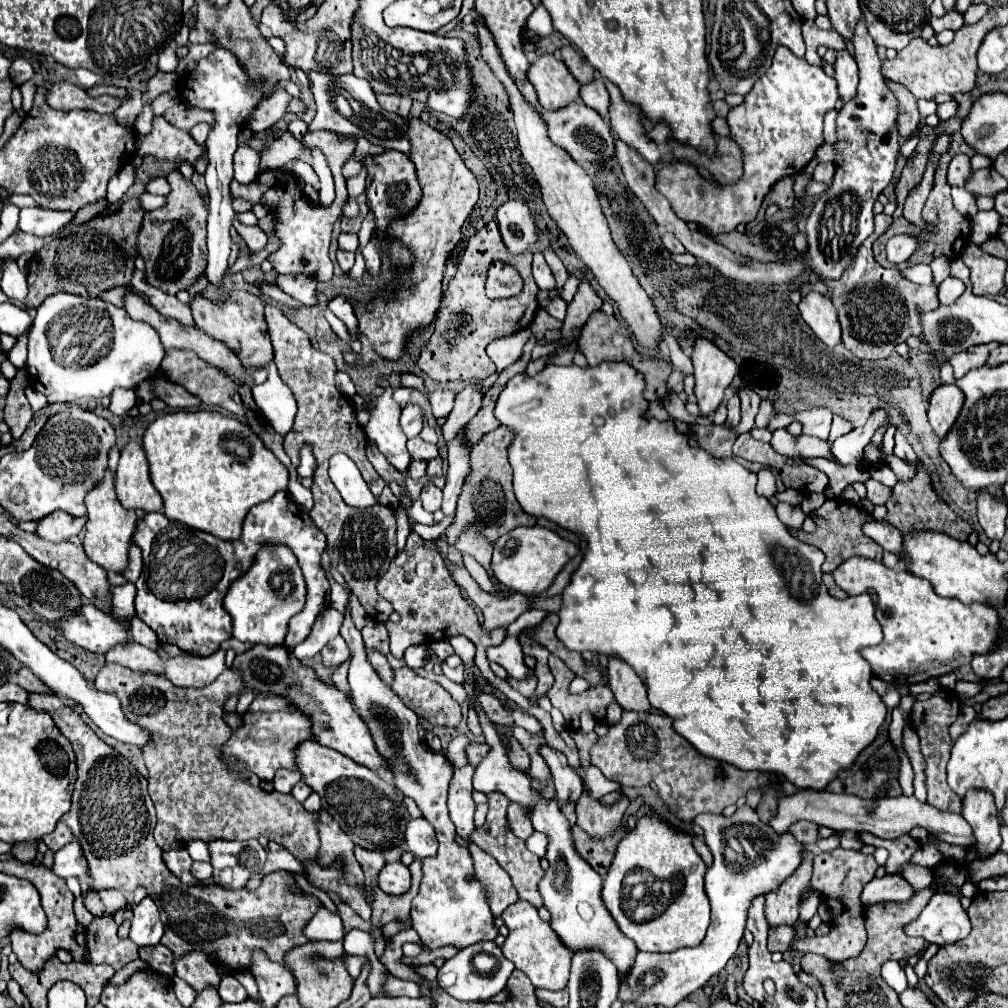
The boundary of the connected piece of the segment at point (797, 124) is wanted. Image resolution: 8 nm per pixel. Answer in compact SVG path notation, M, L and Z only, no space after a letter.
M781 46L771 68L755 82L743 104L731 108L727 116L731 140L741 148L743 176L735 184L719 184L701 176L691 164L671 162L657 172L655 188L685 222L695 222L713 236L731 232L735 226L755 220L767 192L781 178L799 174L813 160L815 150L823 144L823 116L835 104L835 80Z

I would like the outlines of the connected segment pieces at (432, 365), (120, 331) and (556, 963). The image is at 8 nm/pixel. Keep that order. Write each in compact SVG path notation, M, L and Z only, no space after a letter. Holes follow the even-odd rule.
M489 222L481 230L475 232L475 236L469 238L465 250L461 252L461 260L457 264L455 276L449 280L441 306L435 314L435 328L427 342L427 346L421 350L419 356L419 368L425 376L433 378L435 382L447 384L447 382L471 382L471 380L485 380L487 376L495 374L495 364L485 354L485 346L499 338L507 336L511 332L523 330L533 322L533 316L539 308L539 286L533 280L531 274L531 254L523 256L511 256L501 240L499 228L495 222ZM493 260L513 262L519 272L523 272L523 292L509 300L489 300L485 296L485 282L487 282L487 270Z
M59 292L49 296L39 308L35 308L35 318L29 328L29 358L27 358L27 374L29 382L35 390L43 392L53 402L83 402L83 400L99 400L103 396L111 396L115 386L135 388L139 382L153 378L159 372L159 364L165 356L165 348L159 340L155 328L143 322L135 322L127 316L123 308L117 308L99 298L83 298L67 292Z
M517 900L501 914L501 918L505 920L505 926L509 928L509 936L505 944L501 946L503 956L511 960L515 968L523 970L535 988L565 990L567 980L569 980L569 966L571 966L573 952L567 952L567 946L559 940L551 924L541 920L537 908L529 904L527 900Z

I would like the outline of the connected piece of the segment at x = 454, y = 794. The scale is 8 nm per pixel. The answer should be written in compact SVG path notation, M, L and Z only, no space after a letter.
M473 766L457 768L451 778L449 786L449 814L451 820L457 828L457 834L463 840L469 840L471 832L475 830L473 824L473 812L475 812L475 802L471 798L471 780L473 780Z

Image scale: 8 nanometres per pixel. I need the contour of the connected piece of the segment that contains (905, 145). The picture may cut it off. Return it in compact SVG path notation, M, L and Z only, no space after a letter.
M922 120L921 124L919 126L919 131L918 131L917 135L914 135L912 137L908 138L907 140L905 140L905 142L902 143L902 145L900 147L900 153L906 159L908 159L909 156L911 156L911 154L913 154L913 152L915 151L915 148L919 142L918 134L920 133L920 130L923 128L924 125L925 125L924 120Z

